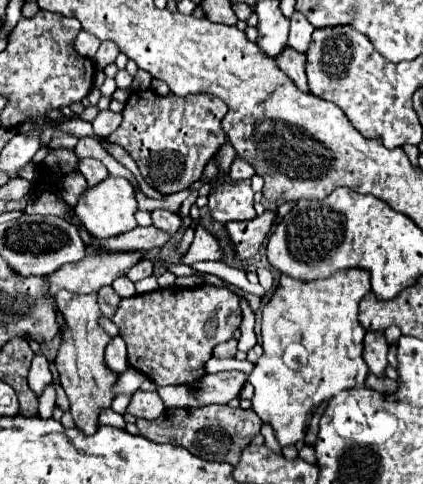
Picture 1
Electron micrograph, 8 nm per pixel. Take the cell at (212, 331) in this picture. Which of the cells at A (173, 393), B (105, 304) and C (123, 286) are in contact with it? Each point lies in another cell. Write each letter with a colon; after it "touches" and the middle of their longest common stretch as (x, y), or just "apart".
A: touches (182, 384)
B: touches (115, 308)
C: touches (127, 296)

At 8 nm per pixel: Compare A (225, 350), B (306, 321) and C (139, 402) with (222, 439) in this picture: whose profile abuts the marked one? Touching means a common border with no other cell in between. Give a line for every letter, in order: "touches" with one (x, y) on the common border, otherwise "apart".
A: apart
B: touches (257, 415)
C: touches (152, 419)

